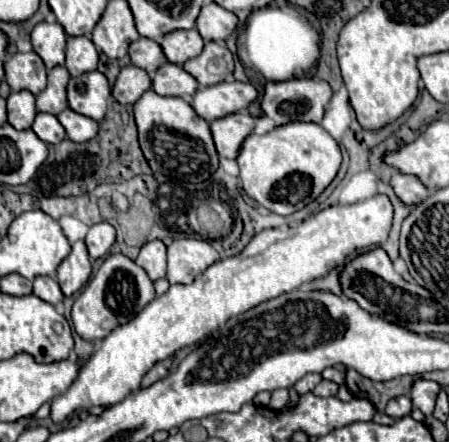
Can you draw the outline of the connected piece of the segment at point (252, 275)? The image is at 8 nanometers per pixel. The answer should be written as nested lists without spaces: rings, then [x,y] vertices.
[[[377,194],[369,200],[359,202],[359,204],[331,206],[327,210],[321,210],[315,216],[311,216],[309,220],[305,220],[303,224],[293,226],[293,228],[271,228],[271,230],[263,230],[263,232],[255,234],[251,238],[251,242],[243,248],[243,252],[239,252],[233,258],[219,260],[219,262],[211,264],[201,276],[197,276],[197,280],[193,284],[171,286],[165,294],[161,294],[153,302],[149,302],[129,324],[115,328],[101,342],[99,350],[95,350],[95,354],[85,362],[83,370],[79,372],[79,378],[71,384],[71,388],[63,396],[53,398],[53,402],[51,402],[53,422],[63,422],[77,408],[109,406],[109,404],[117,404],[117,402],[125,400],[127,396],[131,396],[131,392],[139,390],[143,374],[155,362],[169,358],[171,354],[175,354],[177,350],[181,350],[185,346],[193,346],[193,344],[201,342],[211,332],[225,326],[229,318],[233,318],[241,312],[247,312],[265,300],[271,300],[271,298],[277,298],[285,292],[291,292],[293,288],[297,288],[305,282],[311,282],[313,278],[323,276],[329,268],[343,264],[345,256],[349,252],[353,252],[355,248],[385,242],[389,236],[389,230],[391,230],[391,220],[393,220],[393,208],[391,208],[389,198]]]

